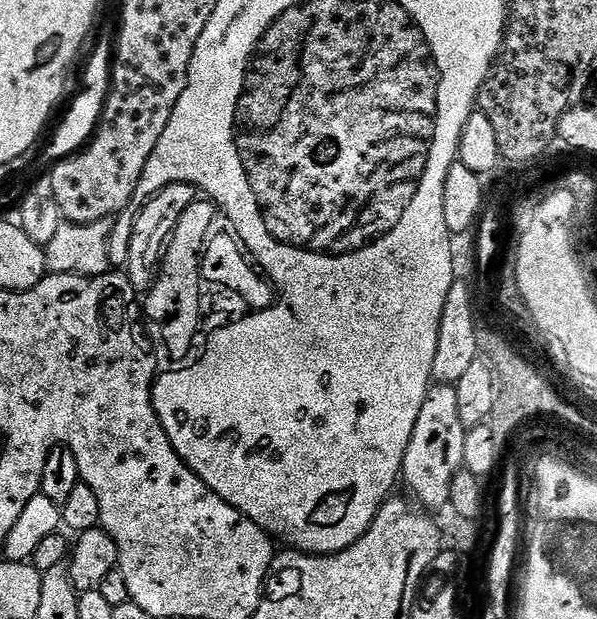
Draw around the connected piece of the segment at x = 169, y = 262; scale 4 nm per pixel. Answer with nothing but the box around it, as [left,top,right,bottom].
[143,199,217,355]

